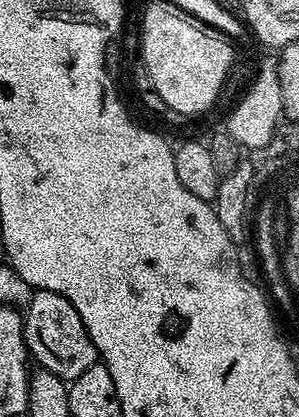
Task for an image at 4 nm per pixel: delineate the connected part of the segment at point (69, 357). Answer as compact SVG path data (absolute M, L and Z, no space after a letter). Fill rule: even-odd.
M37 289L31 294L22 313L24 319L24 343L33 362L39 368L52 372L64 382L70 383L86 367L97 364L98 354L86 327L82 323L82 315L74 311L74 303L54 291Z

